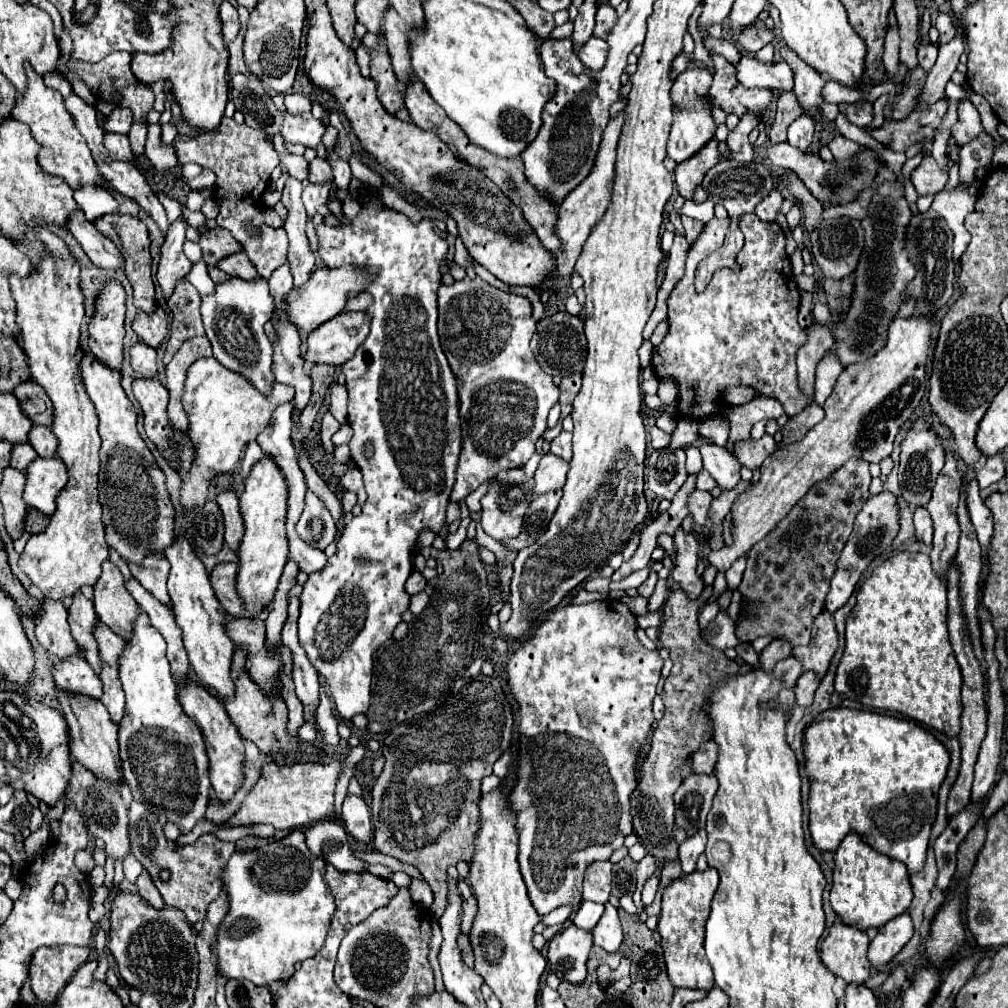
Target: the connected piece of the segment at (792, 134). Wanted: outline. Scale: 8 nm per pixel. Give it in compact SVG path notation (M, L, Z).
M801 115L797 117L791 125L789 125L789 143L801 151L807 151L811 139L813 139L813 119L809 115Z

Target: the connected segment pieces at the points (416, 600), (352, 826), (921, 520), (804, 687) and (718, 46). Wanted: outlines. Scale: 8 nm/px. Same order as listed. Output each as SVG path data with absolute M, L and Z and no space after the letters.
M420 592L411 597L410 611L414 615L421 614L430 603L430 597L426 592Z
M347 795L343 801L341 817L351 837L359 845L369 845L371 835L373 835L373 825L371 825L371 811L365 805L365 801L357 795Z
M917 507L915 509L915 533L917 539L925 545L931 545L931 537L933 537L933 523L929 519L929 511L925 507Z
M805 671L799 679L797 679L797 703L803 705L803 707L809 707L813 703L813 695L815 695L815 689L819 687L821 679L817 679L817 675L813 675L813 671Z
M709 36L707 39L703 39L703 43L707 49L713 49L713 51L723 55L733 64L736 64L741 58L738 48L733 43L724 39L715 39L714 37Z

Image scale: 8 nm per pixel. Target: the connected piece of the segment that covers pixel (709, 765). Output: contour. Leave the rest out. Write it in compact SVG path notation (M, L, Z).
M713 739L705 741L693 755L693 771L695 773L713 773L715 771L715 763L717 763L717 743L713 743Z

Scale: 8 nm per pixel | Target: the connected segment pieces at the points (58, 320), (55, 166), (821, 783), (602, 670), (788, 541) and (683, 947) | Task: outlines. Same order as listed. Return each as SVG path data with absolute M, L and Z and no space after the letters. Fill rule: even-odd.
M35 227L35 235L49 247L53 255L43 257L39 269L31 277L17 277L11 275L11 293L13 299L17 301L17 325L21 327L23 335L23 351L29 359L29 369L33 375L33 381L37 381L49 395L55 407L55 419L53 419L53 435L59 439L59 457L67 465L69 471L69 483L65 491L59 493L57 497L57 511L51 515L51 523L43 533L31 535L31 539L25 545L25 551L19 557L19 569L31 579L35 587L43 593L47 599L63 599L75 595L81 587L85 585L95 585L97 579L101 577L101 563L109 559L109 547L105 543L105 529L101 523L101 505L97 501L97 473L99 473L99 449L101 449L101 437L97 433L97 413L95 407L85 393L85 387L81 383L81 373L79 373L79 339L81 339L81 325L85 317L83 309L83 295L79 289L79 267L77 261L71 257L67 251L67 245L63 239L59 239L55 233L43 227Z
M25 65L25 71L29 77L29 85L27 85L27 91L21 97L17 97L17 103L15 103L15 109L11 115L13 115L13 119L27 123L33 137L41 145L39 157L37 157L41 169L49 175L63 177L73 189L81 189L83 185L109 189L109 183L103 175L99 175L97 163L85 143L85 137L77 131L77 127L73 123L73 115L69 115L61 93L55 89L49 89L43 83L43 77L37 75L31 67Z
M829 709L825 711L819 721L813 721L807 731L805 731L805 775L809 777L811 789L809 789L809 831L811 831L811 839L813 845L821 851L835 851L839 847L839 843L843 841L845 835L849 833L857 833L861 835L875 851L897 859L901 863L907 865L909 873L917 873L923 869L925 865L925 853L927 853L927 845L929 845L929 835L931 835L931 827L935 823L935 813L937 813L937 791L947 775L947 767L949 767L949 753L947 749L935 739L935 735L931 735L929 731L925 731L923 727L919 727L915 721L907 721L907 719L899 719L899 717L891 717L891 715L881 715L881 713L871 713L871 711L851 711L851 709Z
M603 599L603 601L593 601L585 605L565 605L559 609L553 609L547 619L535 629L533 637L525 643L521 643L509 657L507 661L507 683L509 689L519 705L519 757L517 757L517 781L515 787L511 789L511 795L507 797L509 807L517 815L517 835L519 835L519 865L521 865L521 875L523 881L529 889L529 899L535 907L535 911L543 917L549 911L553 911L559 905L579 905L581 903L581 879L589 863L599 861L599 859L609 859L615 849L623 845L625 835L633 833L633 817L631 817L631 793L637 787L637 757L641 747L645 745L653 725L653 697L655 697L655 687L661 677L661 667L663 659L659 655L653 655L647 651L639 639L637 639L637 619L631 613L631 609L615 599ZM621 641L635 641L635 653L633 655L621 655L619 645Z
M849 459L829 479L815 483L789 515L761 543L751 547L739 591L749 603L759 601L761 607L739 615L735 633L743 643L751 643L763 635L785 639L791 647L809 643L809 627L825 609L825 595L829 593L833 571L837 571L837 559L853 531L853 521L871 497L869 483L869 463L865 459Z
M715 869L693 871L691 875L683 875L675 879L663 893L663 909L659 917L659 935L661 947L667 963L667 975L675 987L691 987L709 991L715 987L713 971L703 951L703 935L705 923L711 911L711 899L719 885L719 873Z

